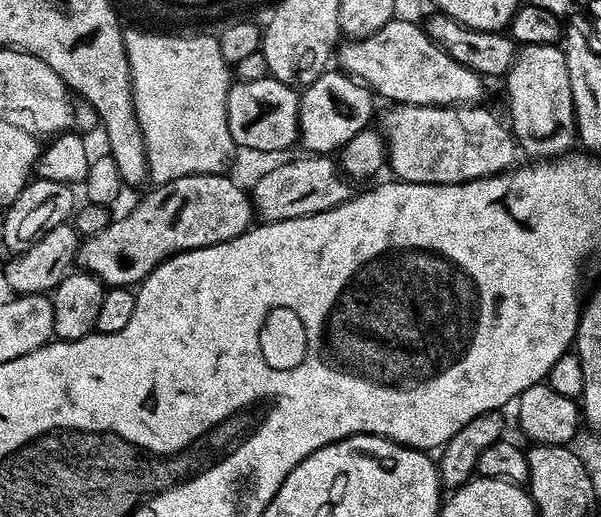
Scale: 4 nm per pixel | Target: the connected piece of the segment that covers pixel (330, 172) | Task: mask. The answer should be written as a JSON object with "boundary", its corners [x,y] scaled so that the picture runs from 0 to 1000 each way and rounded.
{"boundary":[[[502,298],[498,309],[476,309],[449,325],[419,362],[419,393],[436,429],[473,429],[532,414],[566,398],[586,377],[584,350],[569,338],[567,323],[542,298]]]}

